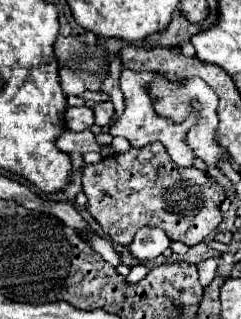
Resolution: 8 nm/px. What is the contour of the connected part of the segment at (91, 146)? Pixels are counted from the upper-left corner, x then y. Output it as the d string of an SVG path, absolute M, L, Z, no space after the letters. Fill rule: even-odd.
M64 130L58 136L56 146L58 146L58 150L62 150L66 154L70 154L70 152L80 152L80 154L84 154L84 152L100 152L102 156L114 154L112 146L106 146L106 148L98 146L98 142L96 142L96 138L94 138L94 134L90 130L84 130L84 132Z

